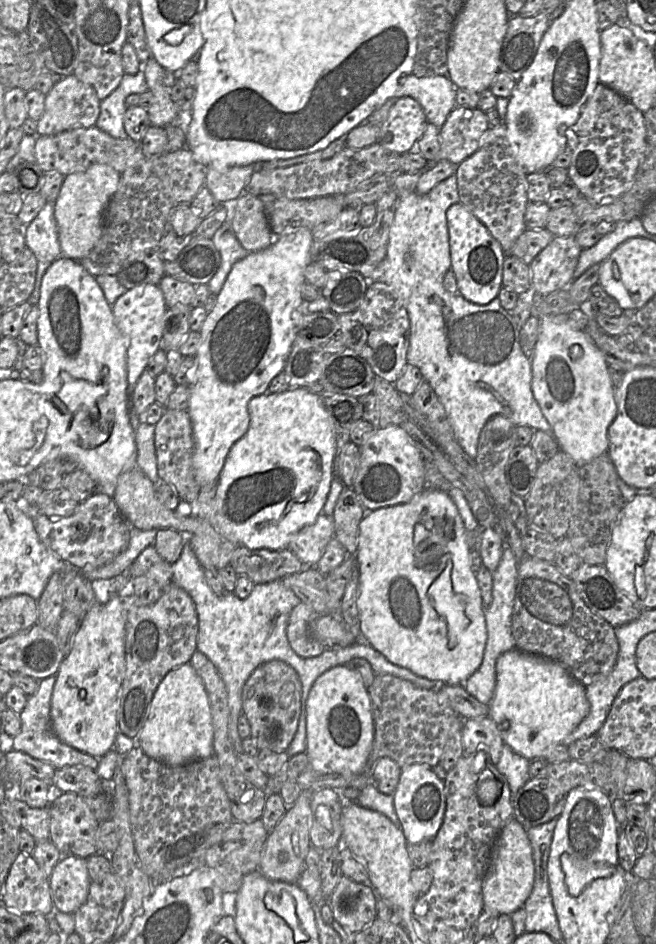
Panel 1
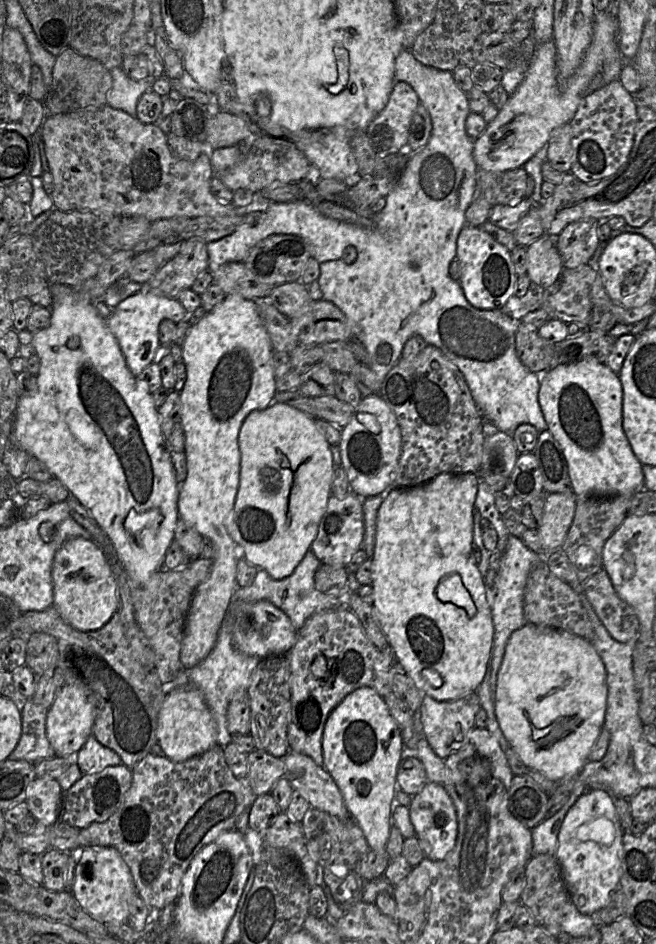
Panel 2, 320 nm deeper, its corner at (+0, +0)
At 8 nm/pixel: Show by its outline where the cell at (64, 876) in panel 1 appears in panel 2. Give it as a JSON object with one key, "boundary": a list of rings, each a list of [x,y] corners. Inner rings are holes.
{"boundary":[[[101,846],[79,850],[74,881],[69,891],[83,910],[104,925],[127,924],[128,902],[131,896],[137,893],[130,870],[120,853],[115,848]]]}

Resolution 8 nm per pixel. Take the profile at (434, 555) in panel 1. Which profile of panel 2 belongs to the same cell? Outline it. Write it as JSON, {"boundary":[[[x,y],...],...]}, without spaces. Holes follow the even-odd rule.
{"boundary":[[[442,473],[437,475],[431,481],[412,488],[390,488],[384,495],[384,500],[379,508],[376,521],[375,548],[371,558],[372,582],[373,588],[373,609],[383,633],[386,635],[388,643],[392,649],[393,655],[405,674],[412,679],[417,689],[424,695],[428,695],[437,701],[452,701],[467,694],[476,692],[480,683],[483,681],[488,665],[491,664],[492,646],[494,638],[494,626],[492,621],[491,609],[487,600],[484,577],[475,564],[472,554],[473,539],[473,513],[475,509],[475,500],[479,485],[478,474],[450,474]],[[451,573],[457,573],[462,580],[463,585],[470,593],[470,596],[476,606],[474,617],[468,616],[466,611],[457,603],[442,602],[435,594],[436,587],[440,580]]]}

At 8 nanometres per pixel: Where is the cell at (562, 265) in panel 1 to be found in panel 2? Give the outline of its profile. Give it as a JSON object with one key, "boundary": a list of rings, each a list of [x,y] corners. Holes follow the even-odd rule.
{"boundary":[[[597,220],[573,222],[554,237],[564,268],[573,269],[589,264],[600,243],[597,235],[598,225]]]}

